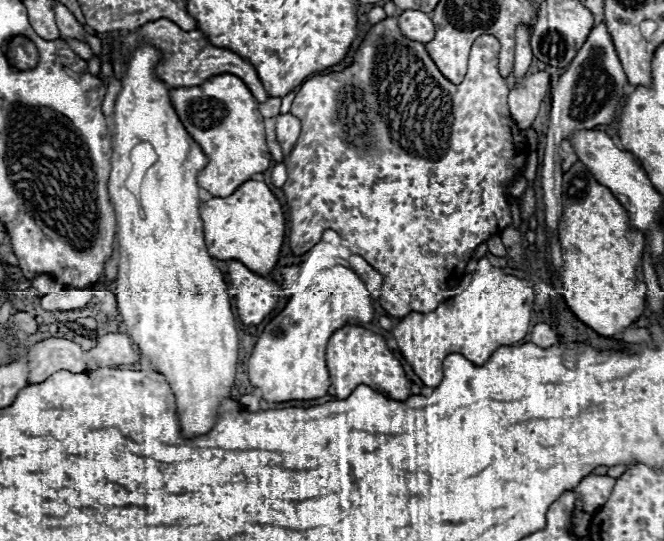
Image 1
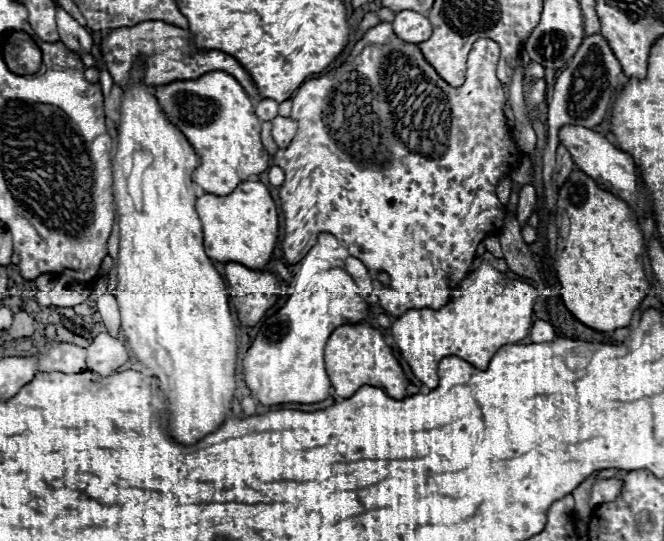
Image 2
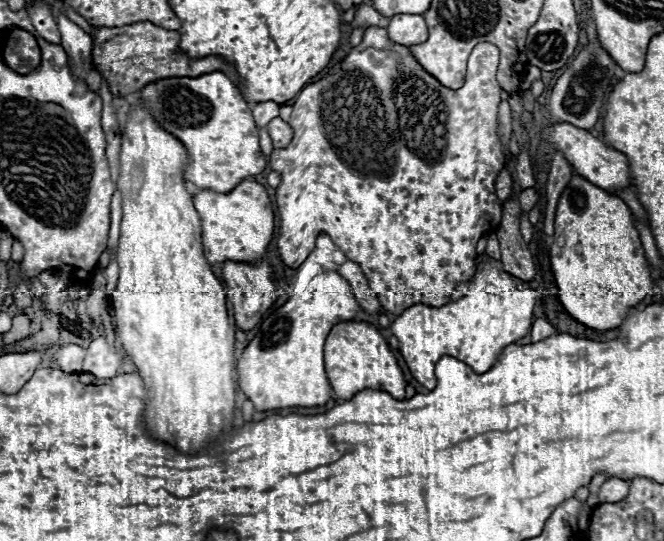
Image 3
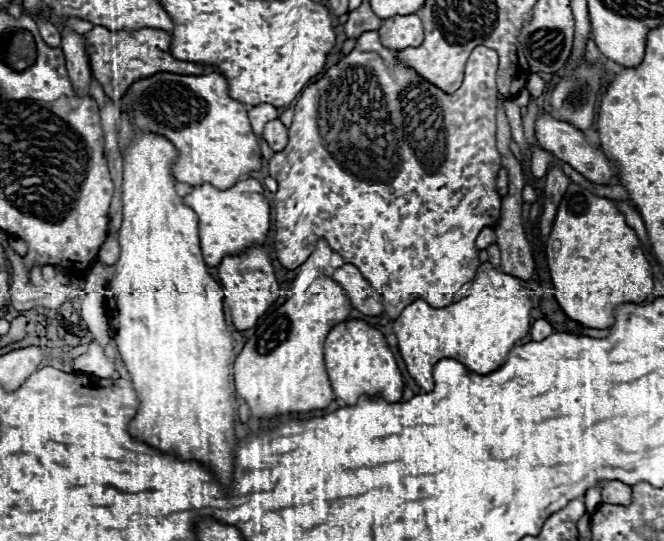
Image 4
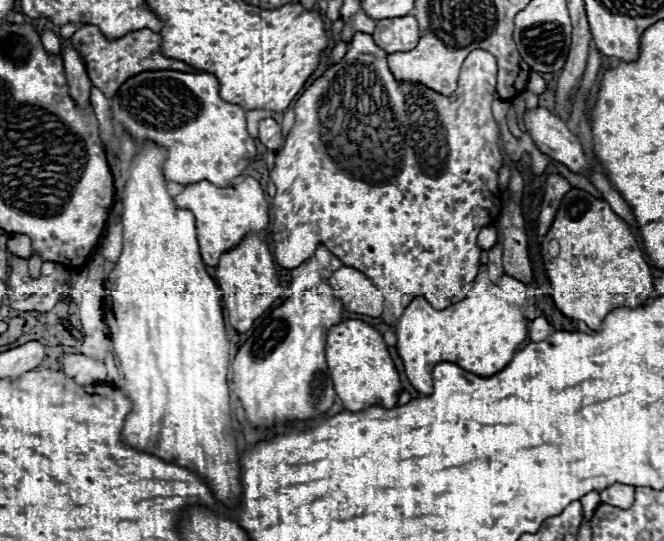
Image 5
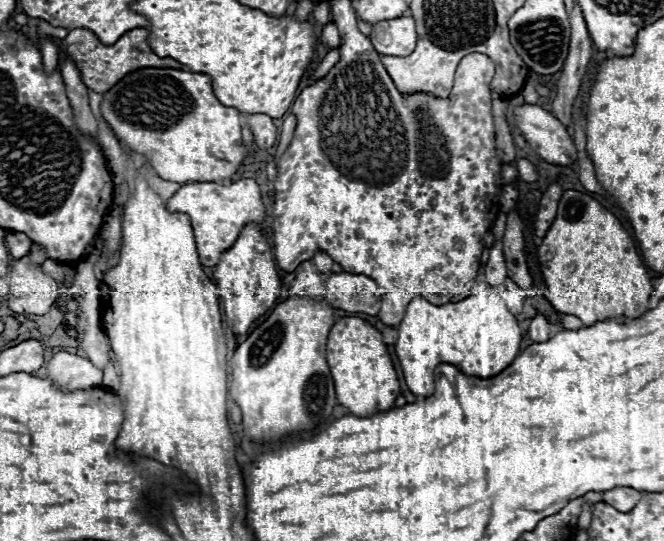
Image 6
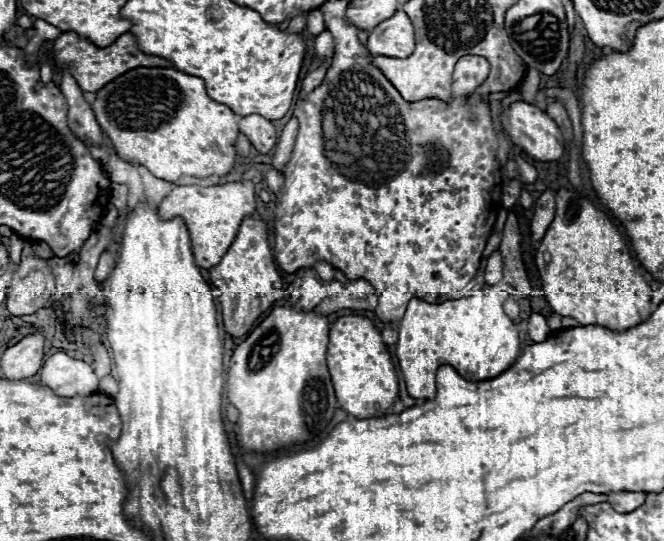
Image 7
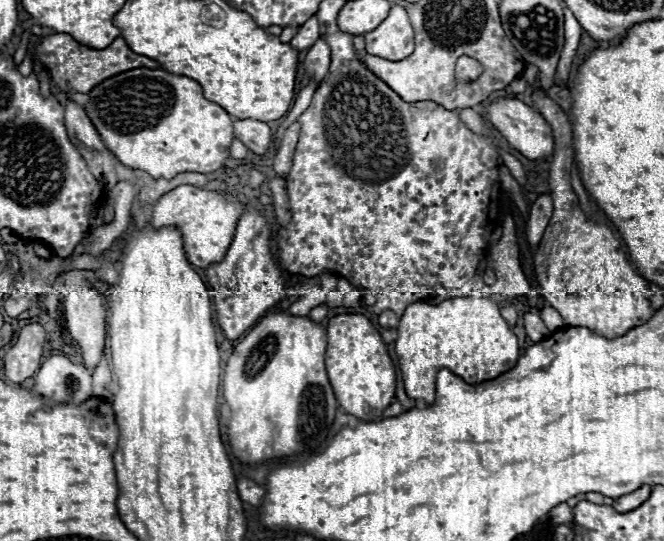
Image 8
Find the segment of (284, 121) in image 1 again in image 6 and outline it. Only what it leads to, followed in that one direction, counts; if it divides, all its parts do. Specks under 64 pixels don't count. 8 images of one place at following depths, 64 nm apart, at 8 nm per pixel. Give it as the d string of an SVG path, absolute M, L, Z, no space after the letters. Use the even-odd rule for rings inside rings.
M254 114L246 120L246 124L252 126L254 130L254 142L264 148L264 150L270 150L276 146L276 140L278 140L278 130L276 126L272 124L272 118L266 116L266 114Z

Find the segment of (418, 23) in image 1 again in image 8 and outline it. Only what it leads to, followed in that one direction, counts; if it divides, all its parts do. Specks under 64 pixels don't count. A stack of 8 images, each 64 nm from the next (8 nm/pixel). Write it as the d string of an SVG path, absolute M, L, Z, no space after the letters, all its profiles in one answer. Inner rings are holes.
M392 4L388 18L364 38L366 52L386 60L404 60L414 52L414 32L406 10L398 4Z

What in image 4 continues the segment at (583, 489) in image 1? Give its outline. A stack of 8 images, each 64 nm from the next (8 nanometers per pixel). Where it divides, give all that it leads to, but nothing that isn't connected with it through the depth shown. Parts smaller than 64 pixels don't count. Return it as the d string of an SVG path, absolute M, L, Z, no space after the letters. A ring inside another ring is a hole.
M610 480L606 482L606 486L602 488L602 502L606 504L630 504L632 498L632 486L618 482L618 480Z

